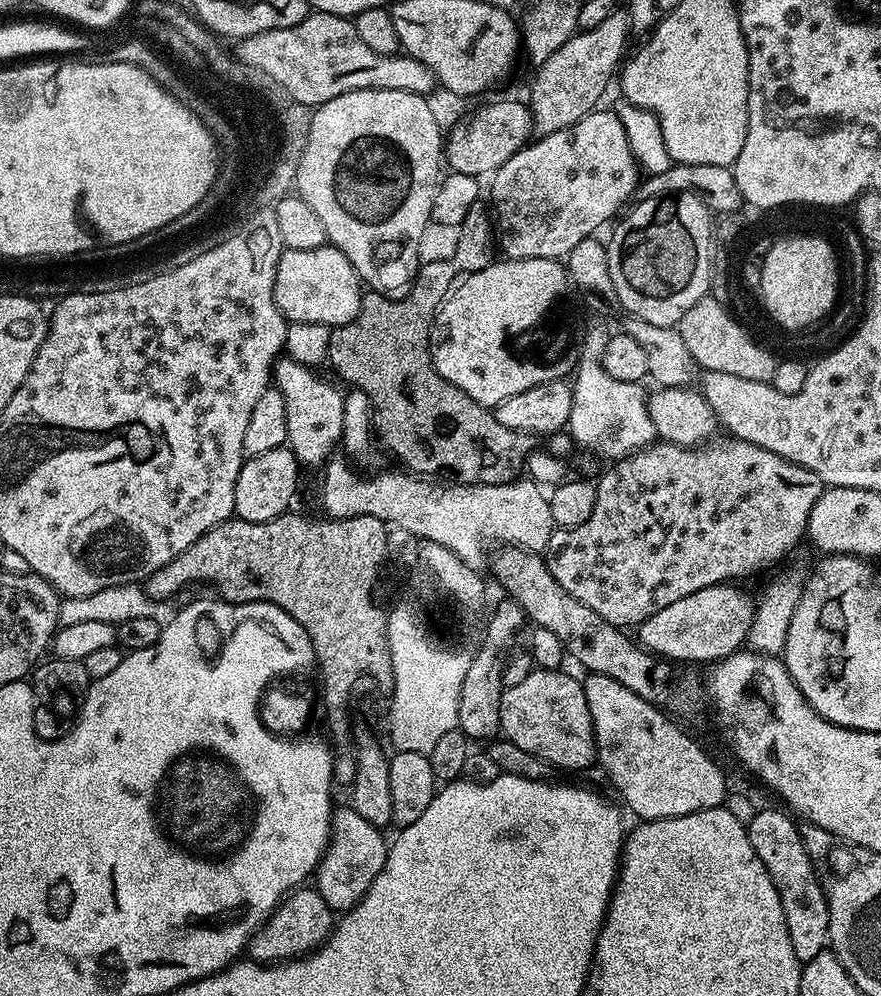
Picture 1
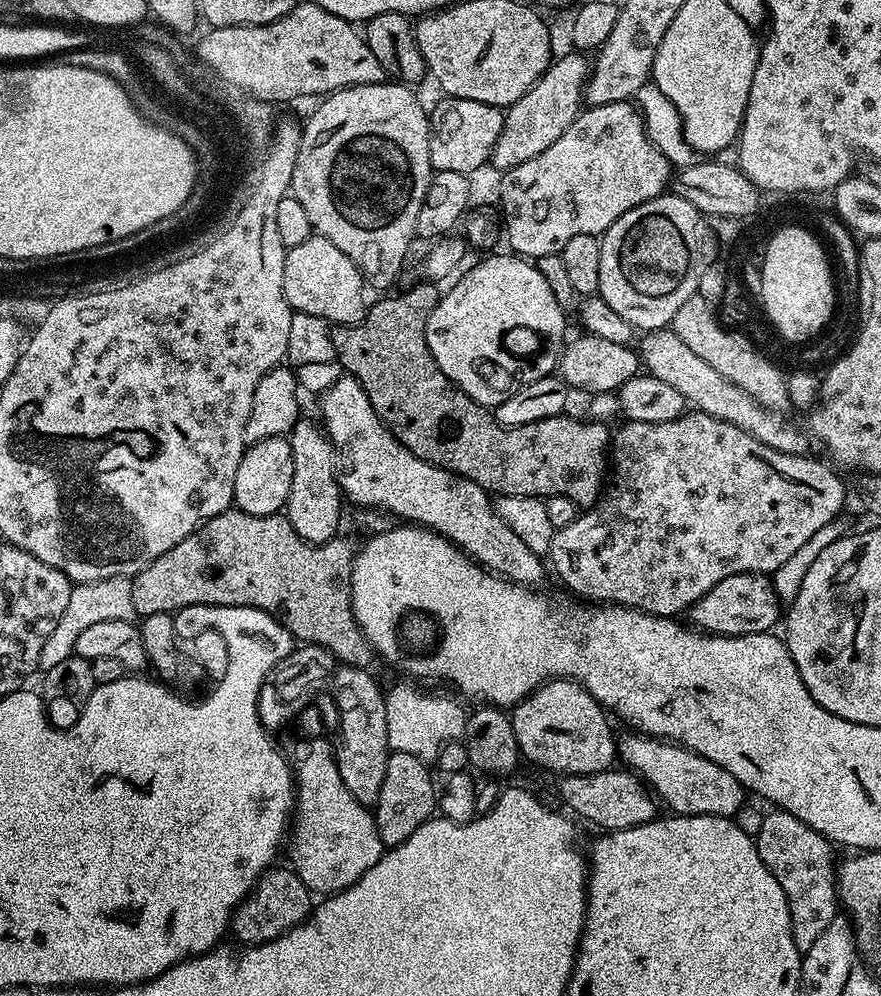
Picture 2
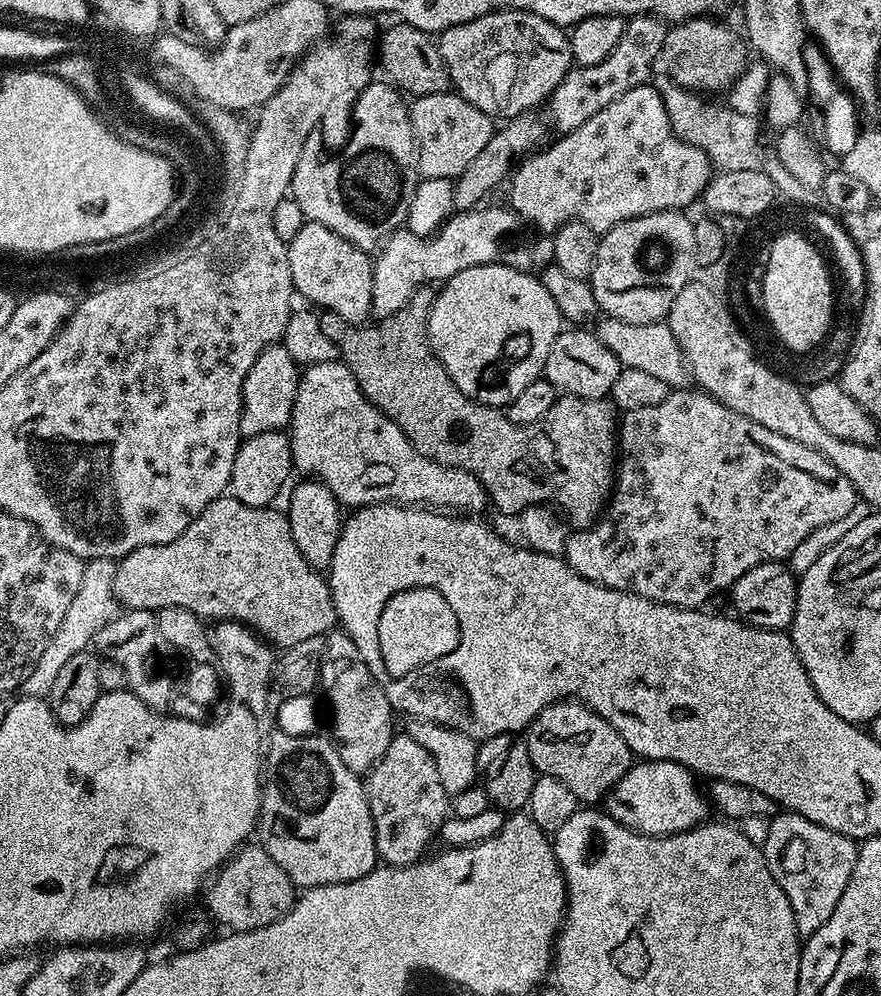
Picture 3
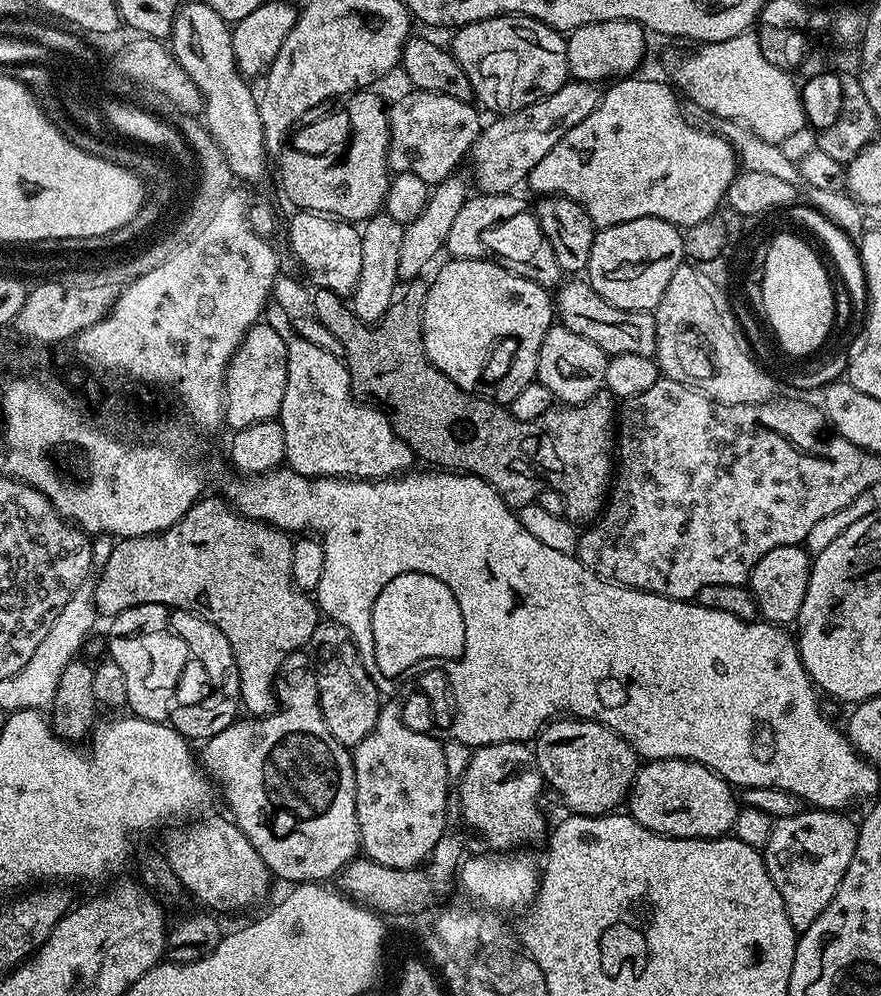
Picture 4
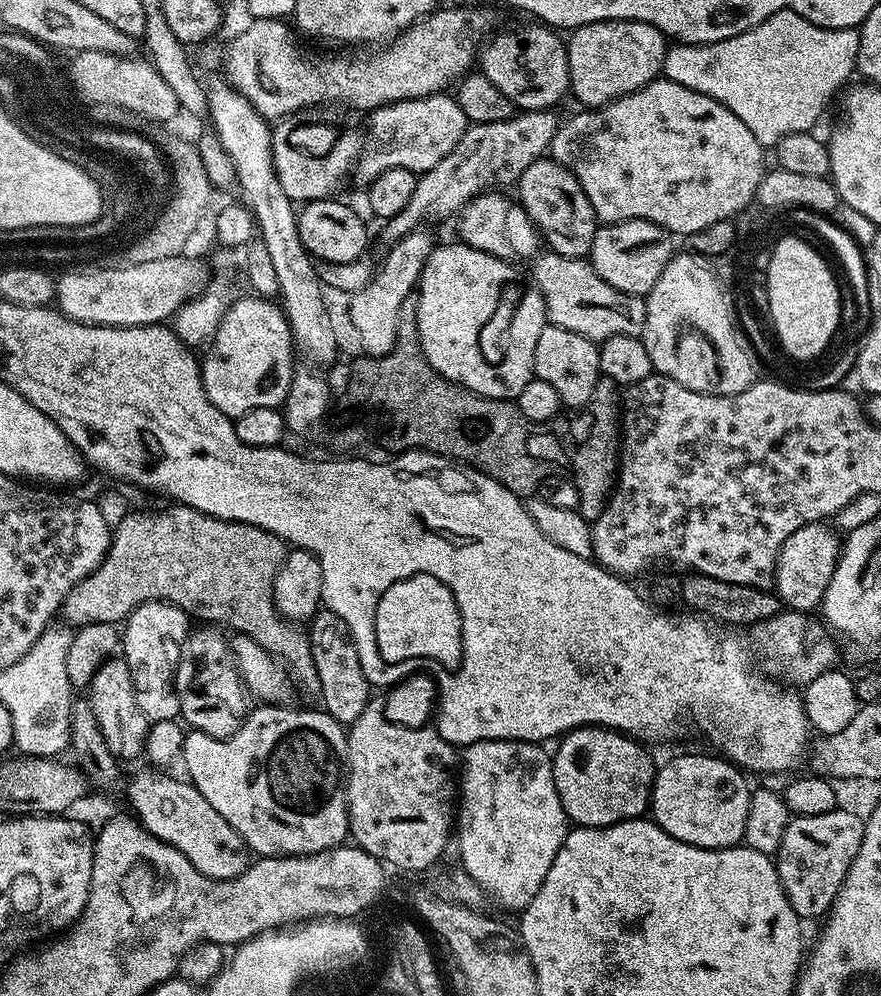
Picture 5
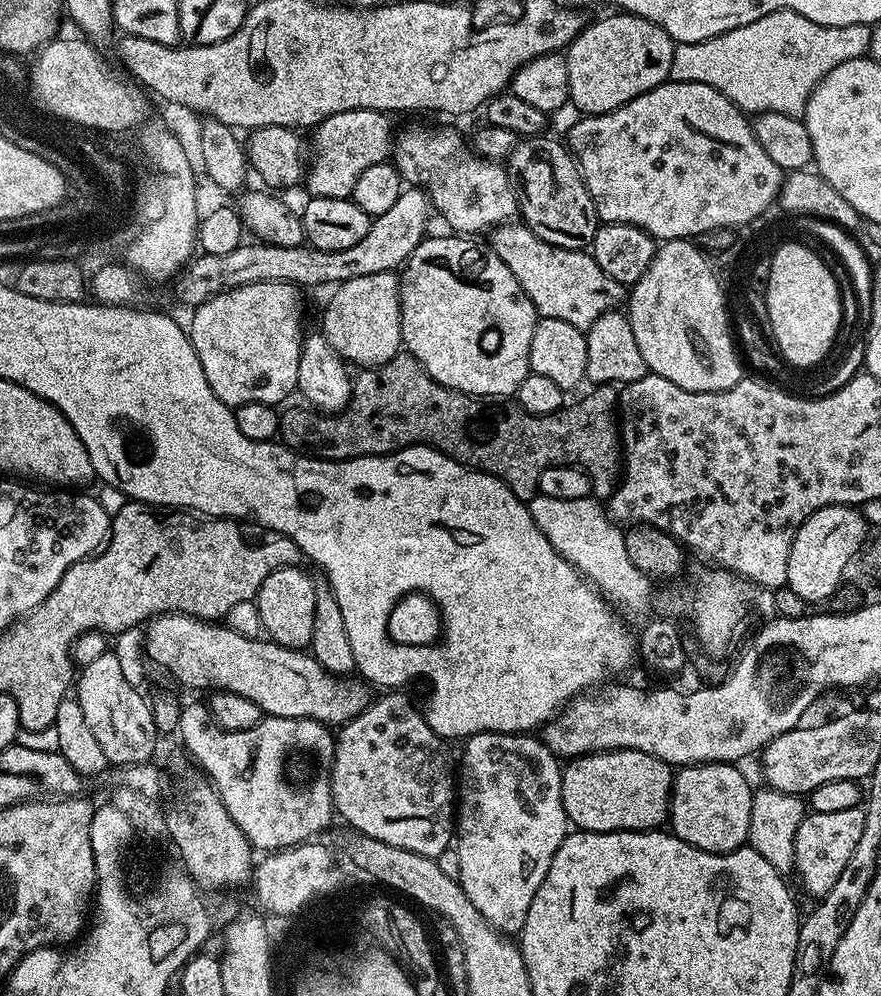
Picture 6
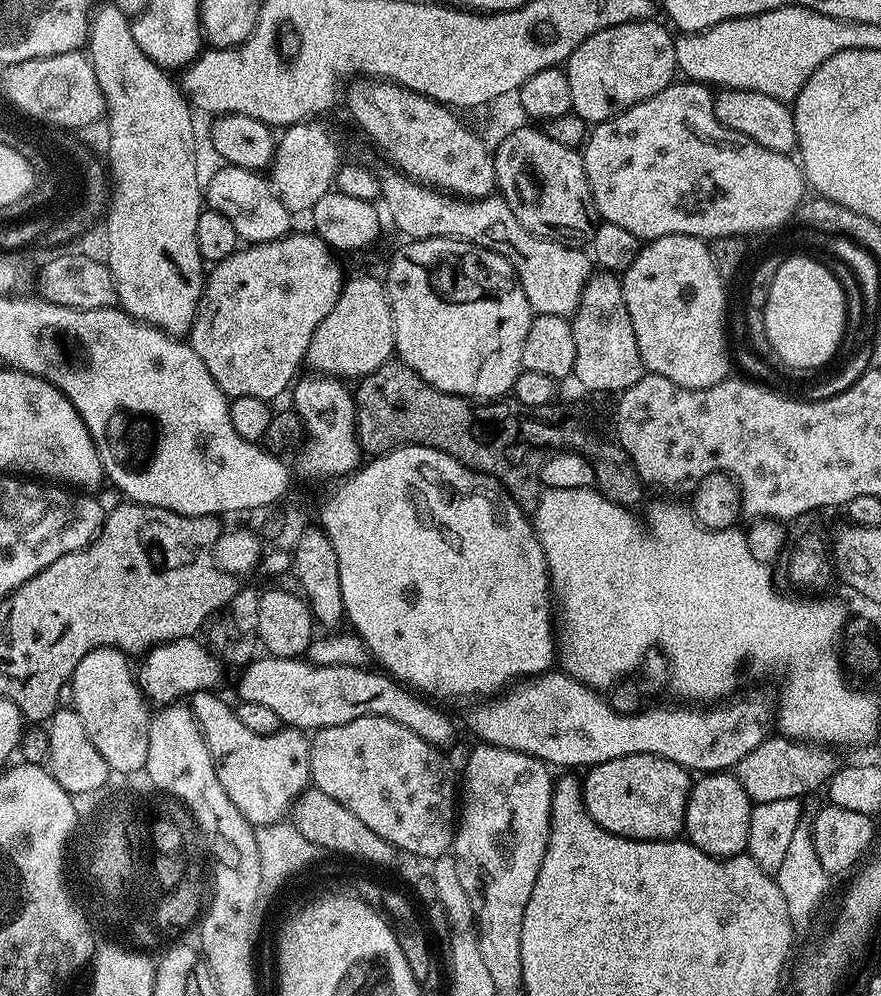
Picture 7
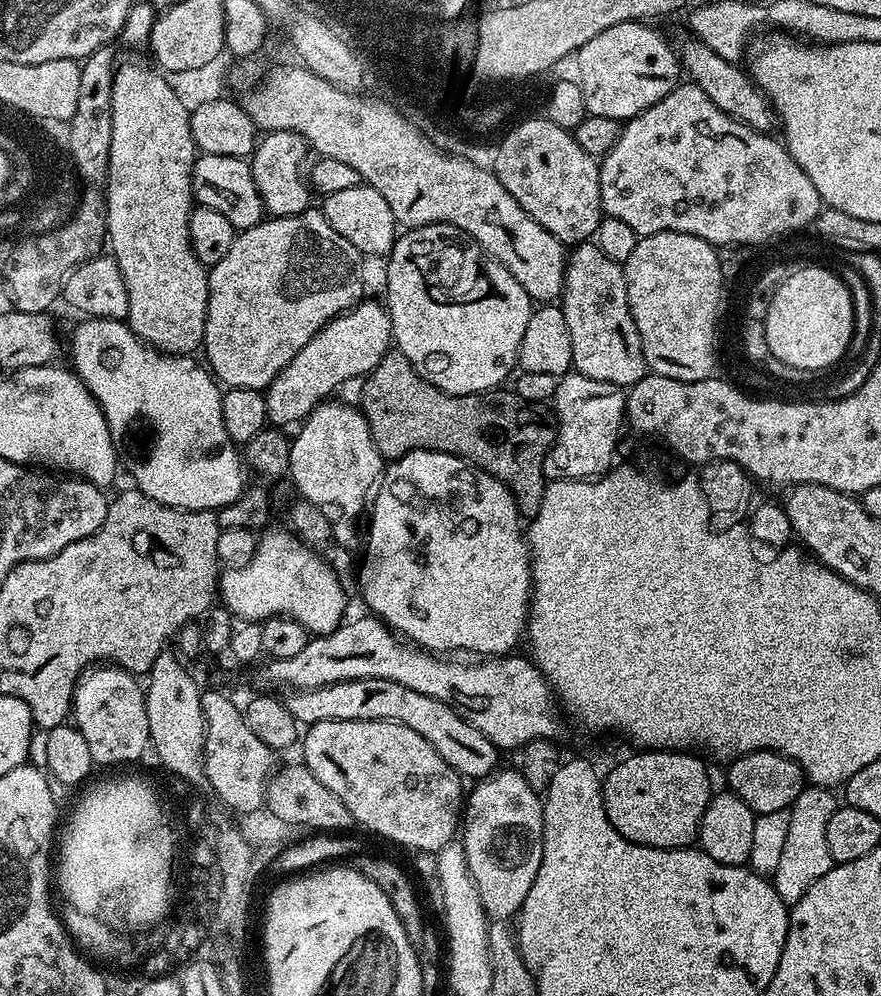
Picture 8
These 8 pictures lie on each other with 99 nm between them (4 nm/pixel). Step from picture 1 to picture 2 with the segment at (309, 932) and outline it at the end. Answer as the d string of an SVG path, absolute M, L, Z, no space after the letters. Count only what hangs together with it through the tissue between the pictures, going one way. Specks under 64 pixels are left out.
M273 866L265 871L256 887L240 901L239 908L232 914L230 932L240 939L237 941L241 945L265 944L268 940L284 936L291 928L307 920L313 907L313 893L308 891L295 870L288 866Z

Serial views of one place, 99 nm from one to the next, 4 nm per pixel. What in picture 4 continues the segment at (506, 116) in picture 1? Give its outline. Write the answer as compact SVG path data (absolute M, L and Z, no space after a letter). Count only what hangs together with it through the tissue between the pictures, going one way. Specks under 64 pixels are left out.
M408 90L405 96L397 98L388 108L388 167L393 173L409 172L418 174L422 182L435 186L447 176L453 175L460 164L460 159L472 151L472 144L478 138L482 127L481 113L466 100L450 98L446 94L434 94L419 90Z

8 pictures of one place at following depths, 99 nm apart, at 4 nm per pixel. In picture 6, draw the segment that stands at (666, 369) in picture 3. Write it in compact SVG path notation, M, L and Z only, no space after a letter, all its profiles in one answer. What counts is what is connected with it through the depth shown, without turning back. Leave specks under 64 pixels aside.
M523 222L498 224L491 229L490 247L518 278L522 290L543 318L558 318L587 330L602 314L619 309L626 300L625 285L607 276L596 259L578 248L547 244Z

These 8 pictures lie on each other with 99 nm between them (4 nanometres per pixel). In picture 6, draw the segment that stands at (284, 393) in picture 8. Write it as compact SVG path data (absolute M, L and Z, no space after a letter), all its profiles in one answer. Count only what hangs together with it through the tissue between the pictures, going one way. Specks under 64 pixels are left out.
M396 272L366 274L366 278L350 278L342 284L335 285L332 297L328 300L328 309L324 312L324 337L334 346L334 350L349 365L361 369L377 368L380 364L390 362L402 348L400 338L400 278Z

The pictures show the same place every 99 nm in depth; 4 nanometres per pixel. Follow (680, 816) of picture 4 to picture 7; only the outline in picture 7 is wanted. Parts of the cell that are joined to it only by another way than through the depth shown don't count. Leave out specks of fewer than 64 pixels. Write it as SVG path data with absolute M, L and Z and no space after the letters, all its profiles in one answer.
M731 771L701 775L688 795L688 817L684 820L688 843L711 856L727 858L741 855L748 846L752 805L746 790L742 790L742 782L738 782Z

